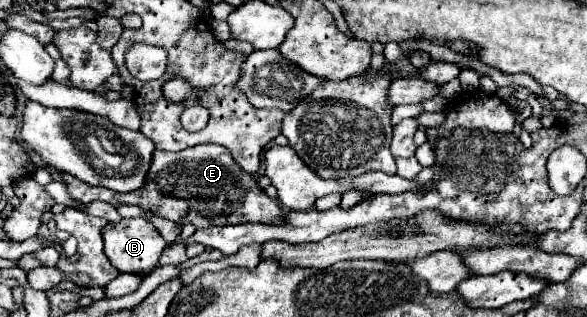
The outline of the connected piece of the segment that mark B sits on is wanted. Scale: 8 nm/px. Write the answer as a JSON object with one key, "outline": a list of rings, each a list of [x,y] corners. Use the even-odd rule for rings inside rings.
{"outline":[[[122,219],[120,223],[108,223],[104,227],[104,253],[118,273],[152,273],[158,267],[158,257],[168,245],[162,235],[146,219]]]}

